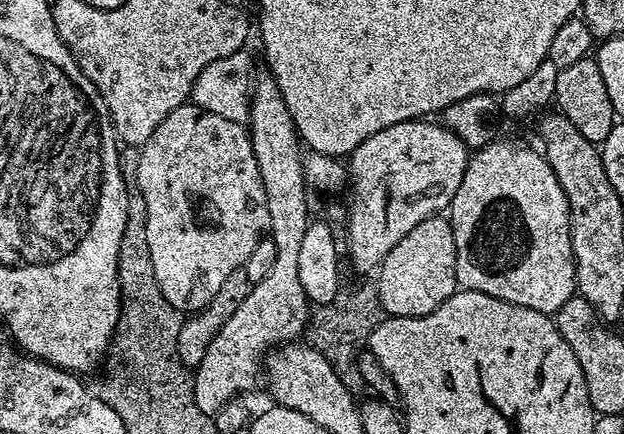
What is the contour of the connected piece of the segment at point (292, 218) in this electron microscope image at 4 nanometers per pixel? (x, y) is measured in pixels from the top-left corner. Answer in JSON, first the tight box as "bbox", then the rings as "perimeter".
{"bbox":[193,75,311,415],"perimeter":[[[271,75],[256,78],[253,95],[249,99],[249,119],[247,128],[249,138],[255,151],[255,159],[259,163],[259,171],[263,179],[263,187],[267,191],[267,211],[269,212],[268,236],[275,243],[275,267],[267,271],[262,281],[250,288],[247,299],[239,303],[235,315],[223,323],[219,335],[211,339],[211,347],[207,347],[207,355],[197,364],[193,373],[195,403],[199,411],[214,415],[220,411],[233,397],[248,394],[248,389],[257,385],[257,373],[263,369],[263,355],[286,344],[298,340],[297,337],[311,321],[311,302],[303,291],[303,283],[299,283],[299,250],[303,248],[303,234],[311,220],[309,214],[310,190],[305,183],[305,162],[303,160],[303,142],[297,135],[297,128],[291,119],[291,111],[287,111],[287,103],[283,103],[283,95],[279,91],[277,81]]]}

